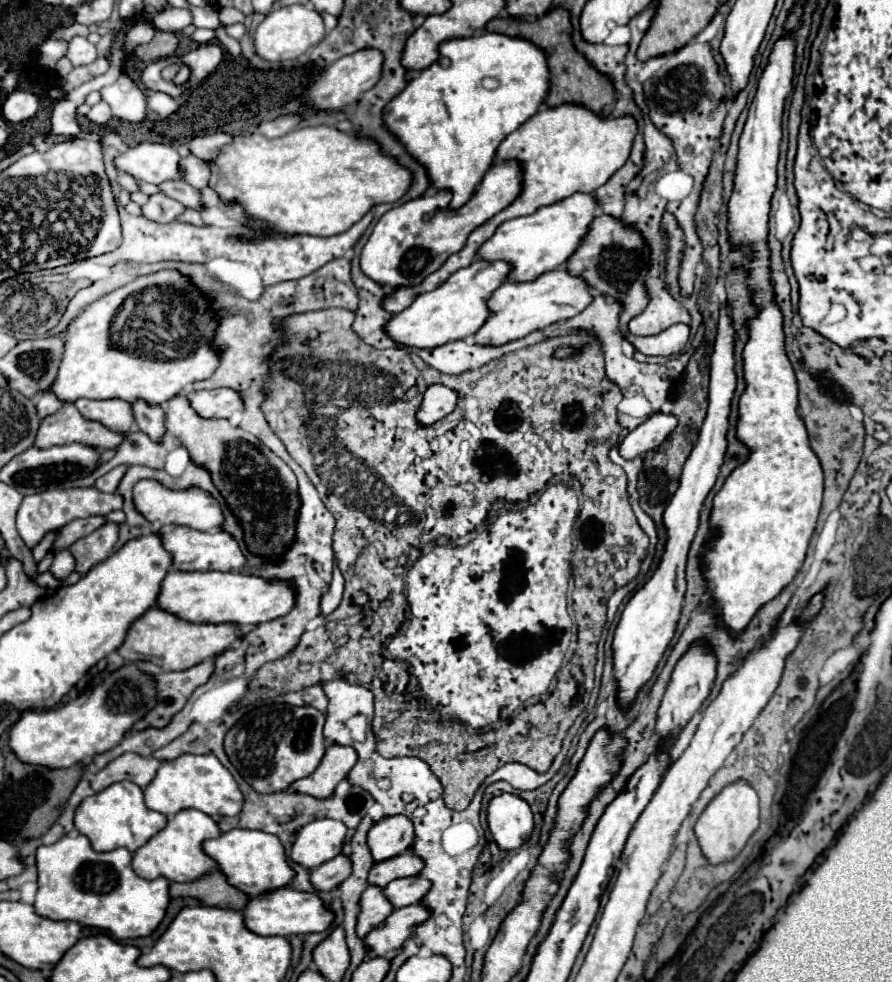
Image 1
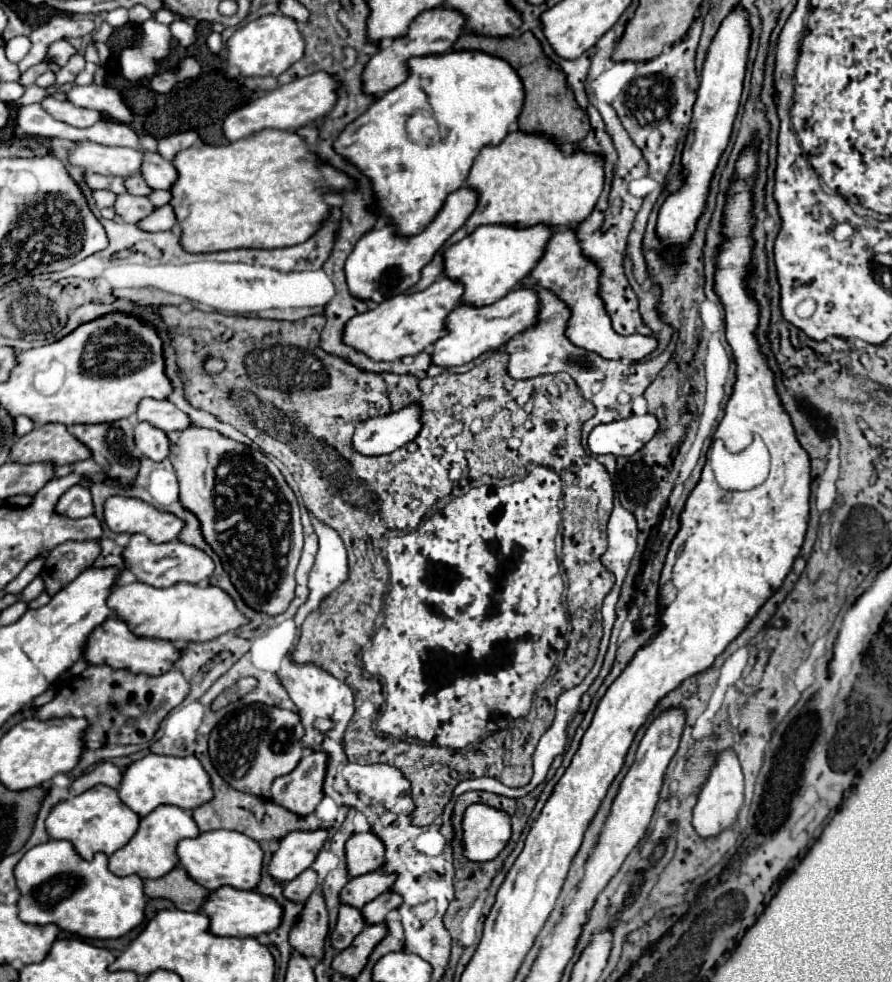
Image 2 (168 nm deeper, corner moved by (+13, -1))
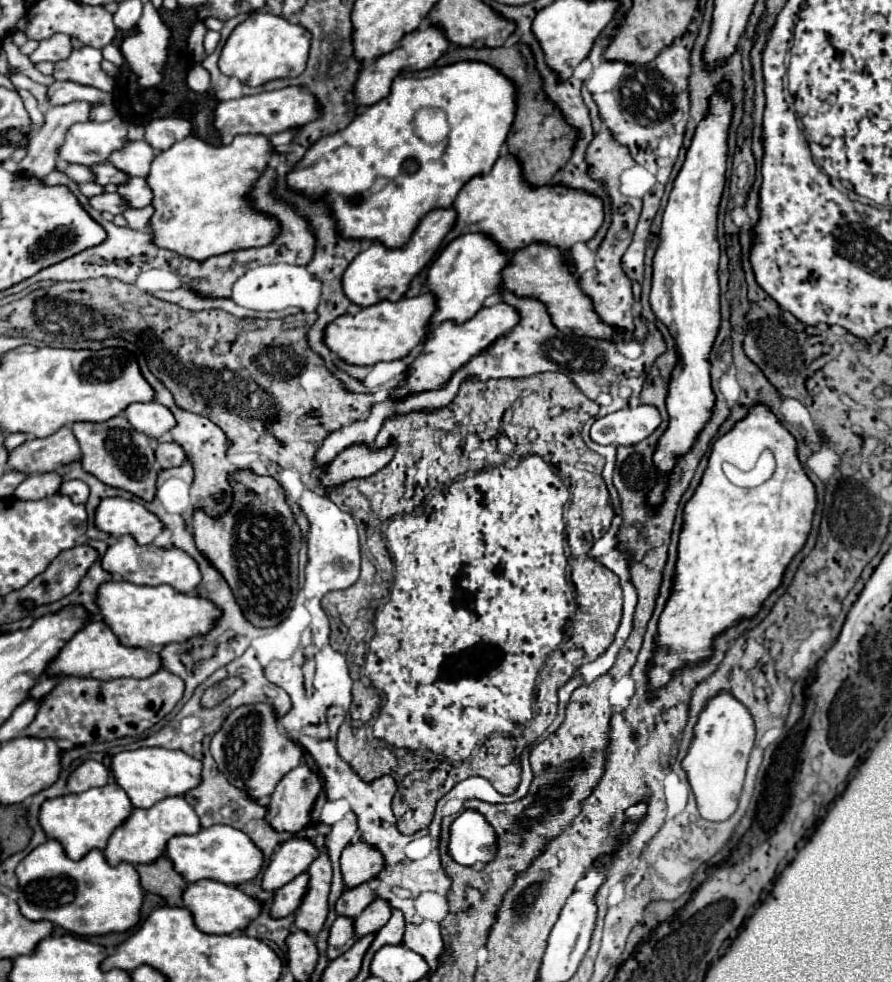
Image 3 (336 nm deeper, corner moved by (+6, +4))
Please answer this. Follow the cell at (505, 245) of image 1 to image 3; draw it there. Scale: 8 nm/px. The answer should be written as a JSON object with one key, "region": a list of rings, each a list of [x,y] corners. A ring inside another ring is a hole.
{"region":[[[466,233],[448,243],[434,259],[426,275],[426,287],[436,301],[436,311],[430,317],[430,325],[438,325],[446,319],[464,323],[474,317],[482,309],[484,299],[500,291],[502,269],[506,263],[508,255],[502,253],[498,245],[482,233]]]}

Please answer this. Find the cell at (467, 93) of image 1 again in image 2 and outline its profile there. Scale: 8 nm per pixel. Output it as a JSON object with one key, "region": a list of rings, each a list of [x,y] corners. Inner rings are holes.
{"region":[[[449,50],[443,54],[415,56],[409,60],[409,70],[411,74],[405,82],[377,98],[375,104],[371,104],[363,116],[353,120],[335,140],[335,150],[371,178],[377,194],[377,210],[389,216],[403,236],[423,232],[423,228],[437,216],[439,208],[443,208],[447,196],[465,184],[479,150],[487,144],[499,144],[523,108],[523,82],[511,72],[511,64],[499,60],[499,56]],[[417,110],[431,114],[439,124],[439,138],[429,146],[419,146],[407,136],[407,118]]]}

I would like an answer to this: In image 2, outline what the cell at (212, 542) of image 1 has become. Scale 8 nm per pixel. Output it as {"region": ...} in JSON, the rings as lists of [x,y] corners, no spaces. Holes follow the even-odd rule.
{"region":[[[133,534],[131,536],[131,542],[127,544],[127,548],[123,552],[123,558],[125,558],[125,564],[137,576],[137,580],[141,580],[145,584],[151,584],[151,586],[157,586],[157,588],[167,588],[167,586],[173,586],[177,582],[199,584],[199,582],[209,580],[213,570],[215,570],[215,562],[203,550],[199,550],[195,546],[189,546],[181,540],[155,544],[143,534]]]}

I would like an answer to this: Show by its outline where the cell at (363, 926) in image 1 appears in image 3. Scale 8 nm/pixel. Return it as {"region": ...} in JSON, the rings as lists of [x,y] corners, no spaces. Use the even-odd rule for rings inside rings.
{"region":[[[336,917],[336,921],[332,923],[330,935],[328,935],[328,949],[326,949],[326,955],[330,961],[340,957],[354,945],[356,935],[354,935],[352,923],[354,921],[350,917]]]}

